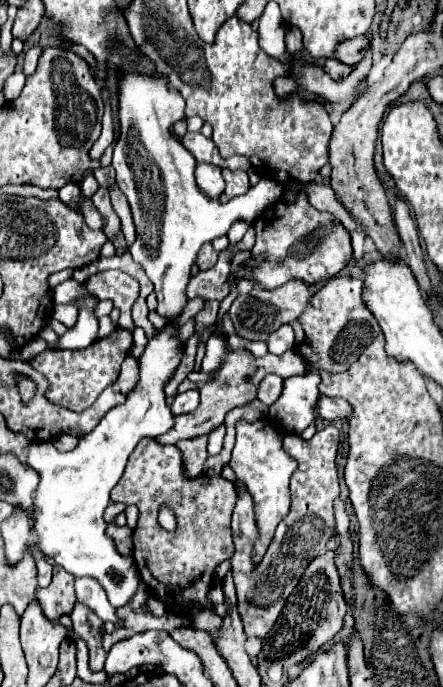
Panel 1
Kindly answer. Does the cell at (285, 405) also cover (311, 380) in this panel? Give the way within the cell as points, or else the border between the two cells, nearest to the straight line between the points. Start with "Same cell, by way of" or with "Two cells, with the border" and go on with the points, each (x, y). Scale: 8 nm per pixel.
Same cell, by way of (296, 390)

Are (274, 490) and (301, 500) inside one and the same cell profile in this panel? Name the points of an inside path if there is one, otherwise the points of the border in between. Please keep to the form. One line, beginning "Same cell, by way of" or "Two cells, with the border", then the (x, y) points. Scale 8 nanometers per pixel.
Two cells, with the border (269, 547), (279, 523), (289, 514), (291, 506), (289, 483), (294, 470), (297, 468), (296, 460), (284, 450), (283, 439), (285, 437)

